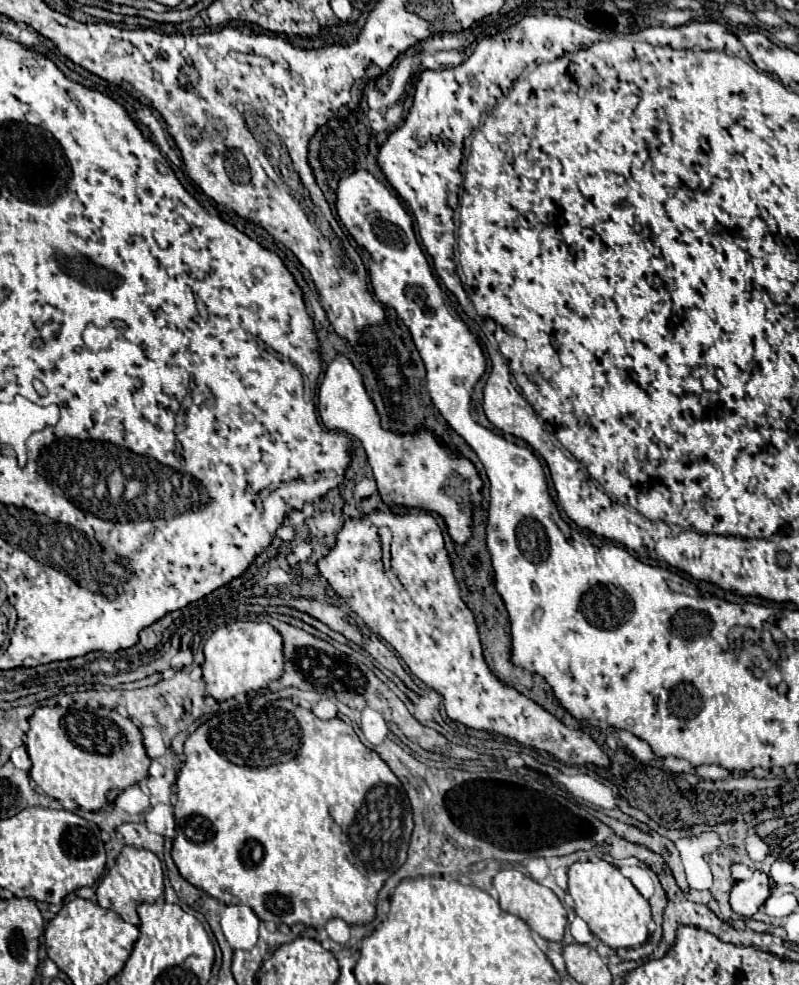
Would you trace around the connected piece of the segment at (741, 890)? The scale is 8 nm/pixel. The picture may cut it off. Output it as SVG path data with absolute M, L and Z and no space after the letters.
M754 871L750 879L738 881L732 891L730 891L730 903L732 909L738 915L752 917L768 899L770 895L770 885L768 885L768 875L762 871Z

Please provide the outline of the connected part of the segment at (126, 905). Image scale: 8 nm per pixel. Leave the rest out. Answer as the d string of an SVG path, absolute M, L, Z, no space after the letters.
M124 847L116 859L116 865L108 871L108 875L102 879L102 883L96 889L98 905L104 909L116 911L124 921L128 921L132 925L140 925L136 907L140 903L154 903L162 895L164 895L162 863L152 851L138 849L138 847Z

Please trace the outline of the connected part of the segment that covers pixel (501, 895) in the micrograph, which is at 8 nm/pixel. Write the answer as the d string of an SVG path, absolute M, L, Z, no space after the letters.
M502 869L500 873L496 873L494 889L498 891L498 901L504 911L522 917L528 923L528 927L546 941L562 941L568 919L566 919L566 909L562 907L560 899L552 893L552 889L536 883L518 869Z

